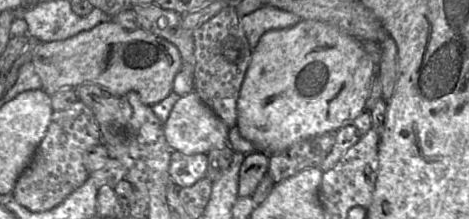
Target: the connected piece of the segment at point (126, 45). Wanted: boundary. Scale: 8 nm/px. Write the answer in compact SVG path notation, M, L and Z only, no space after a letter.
M113 21L63 41L39 43L31 62L41 79L41 90L49 96L62 89L94 84L114 97L121 98L134 91L147 106L161 102L172 92L175 75L181 67L179 51L173 44L141 27L125 30Z

